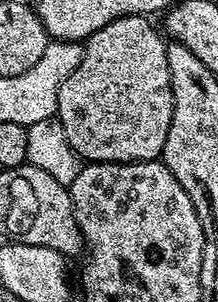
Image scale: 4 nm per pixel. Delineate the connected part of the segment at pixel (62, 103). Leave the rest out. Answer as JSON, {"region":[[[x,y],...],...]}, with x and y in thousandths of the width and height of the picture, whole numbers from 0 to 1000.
{"region":[[[555,53],[495,86],[440,99],[385,139],[367,219],[294,258],[294,285],[275,285],[275,325],[266,328],[266,377],[257,394],[294,417],[294,444],[312,444],[312,470],[330,497],[394,536],[454,543],[606,543],[624,530],[720,530],[752,497],[752,457],[771,457],[771,417],[789,404],[789,272],[771,245],[771,179],[761,175],[766,136],[748,116],[688,83],[693,70],[661,53]]]}

